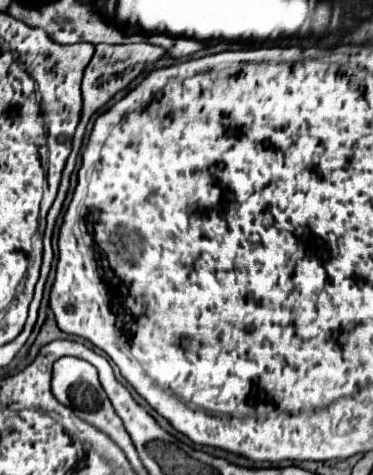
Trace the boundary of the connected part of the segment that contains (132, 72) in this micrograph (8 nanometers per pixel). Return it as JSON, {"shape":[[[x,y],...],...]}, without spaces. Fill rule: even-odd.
{"shape":[[[100,43],[100,45],[96,45],[96,53],[94,53],[92,61],[88,63],[88,67],[84,71],[81,84],[82,99],[84,99],[82,121],[80,121],[80,125],[76,129],[74,149],[72,149],[68,157],[62,173],[62,179],[68,177],[68,189],[70,186],[70,176],[75,168],[76,157],[80,155],[83,147],[84,133],[86,133],[88,121],[91,120],[92,116],[102,105],[106,105],[119,91],[126,89],[128,83],[132,83],[142,73],[142,69],[148,63],[154,63],[164,53],[166,51],[162,47],[156,47],[156,45],[150,45],[150,43],[130,43],[130,45],[106,45],[106,43]]]}

